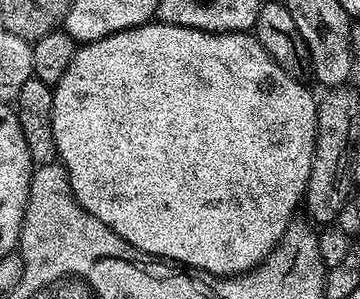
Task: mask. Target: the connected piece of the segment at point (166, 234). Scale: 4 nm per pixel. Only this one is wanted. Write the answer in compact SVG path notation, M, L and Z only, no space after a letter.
M159 20L145 22L122 32L114 32L102 40L85 42L79 47L66 68L66 76L52 92L52 127L59 161L68 172L70 188L90 212L98 216L106 228L118 232L126 244L134 244L155 258L179 262L181 266L192 266L207 274L231 276L252 270L282 240L286 228L294 220L296 209L301 209L304 194L312 171L312 160L316 157L316 103L305 83L285 72L262 48L262 44L251 33L211 34L185 26L166 24Z

